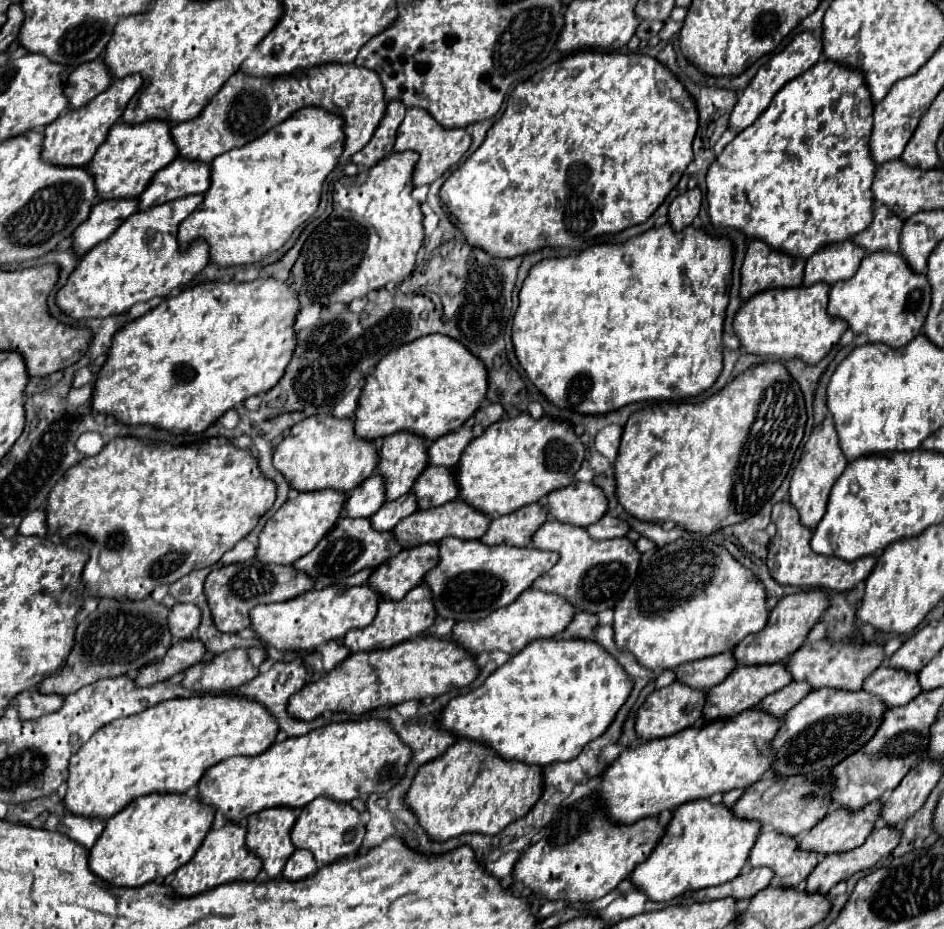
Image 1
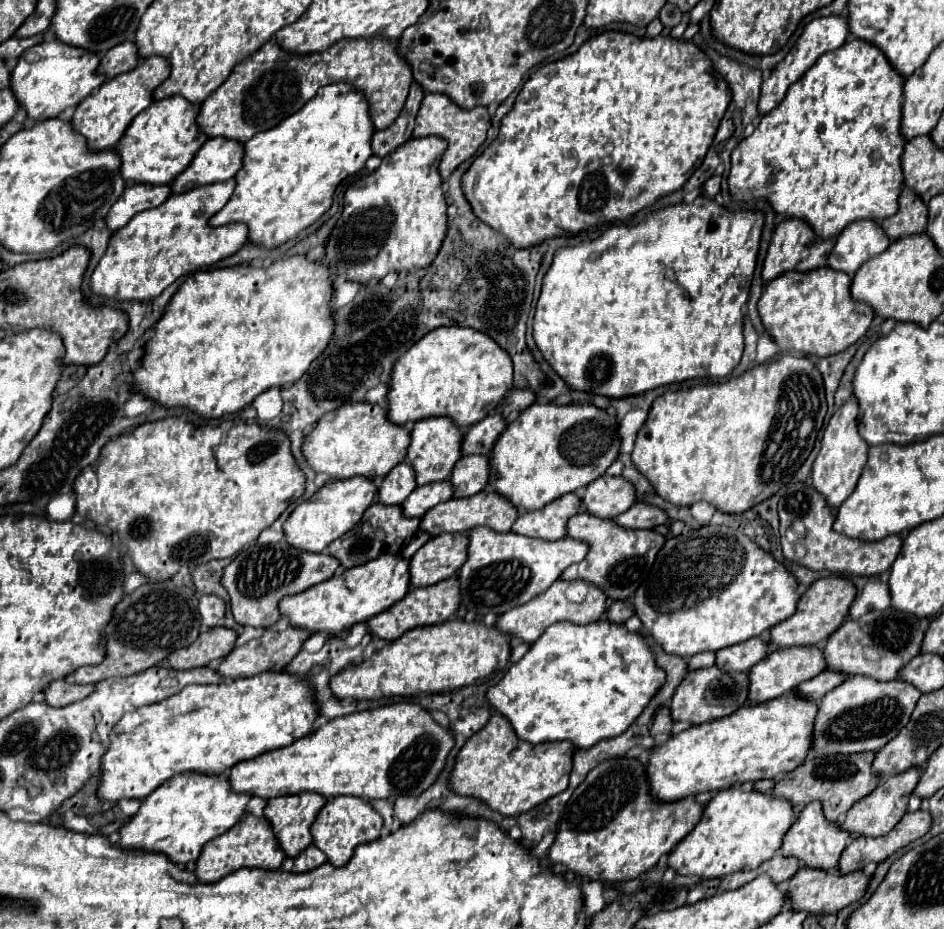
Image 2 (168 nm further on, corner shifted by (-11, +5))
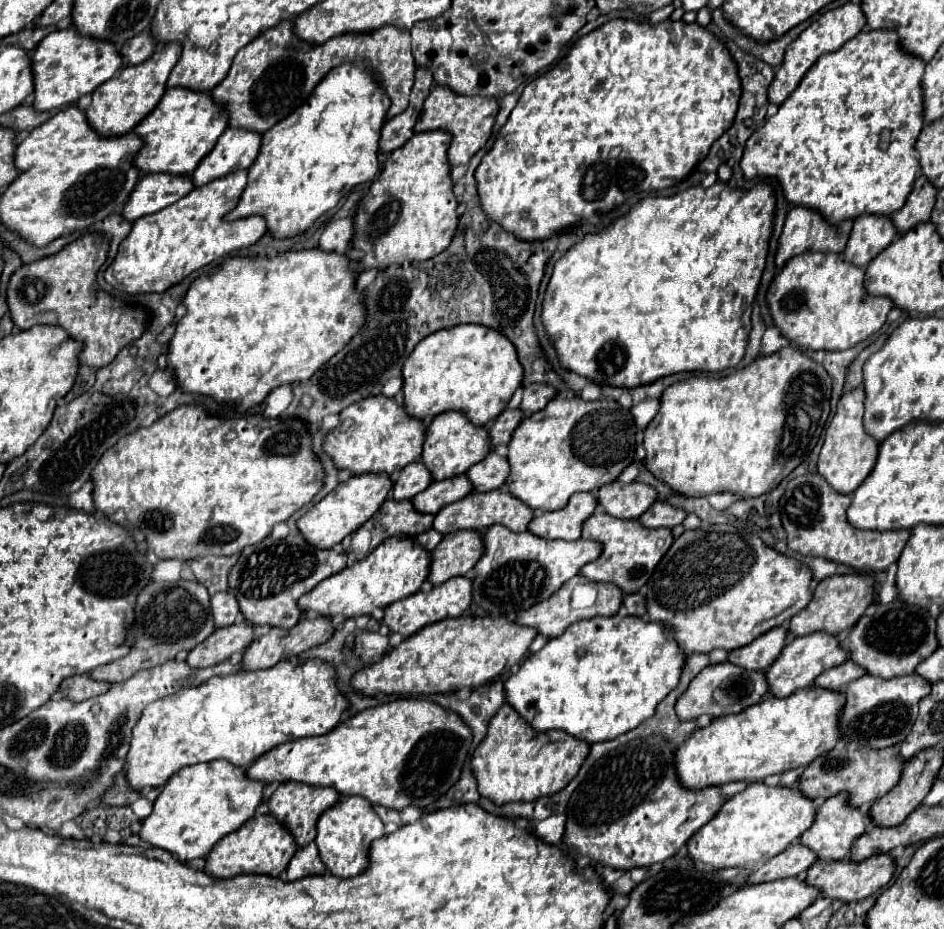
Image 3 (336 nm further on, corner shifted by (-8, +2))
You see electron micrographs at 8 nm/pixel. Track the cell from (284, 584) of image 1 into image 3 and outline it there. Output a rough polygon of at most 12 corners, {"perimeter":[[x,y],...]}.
{"perimeter":[[293,527],[245,547],[229,591],[251,625],[291,629],[297,599],[347,567]]}

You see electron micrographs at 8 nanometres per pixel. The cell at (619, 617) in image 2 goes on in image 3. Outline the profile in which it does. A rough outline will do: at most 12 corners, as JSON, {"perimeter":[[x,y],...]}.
{"perimeter":[[639,593],[623,597],[623,609],[631,617],[645,615],[645,599]]}

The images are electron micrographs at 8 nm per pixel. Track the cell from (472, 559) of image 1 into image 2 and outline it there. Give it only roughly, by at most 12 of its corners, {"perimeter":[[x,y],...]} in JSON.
{"perimeter":[[470,530],[462,606],[504,614],[584,560],[582,540]]}

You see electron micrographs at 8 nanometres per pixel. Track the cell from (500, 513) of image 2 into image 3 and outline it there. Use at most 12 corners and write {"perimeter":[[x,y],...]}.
{"perimeter":[[507,491],[469,493],[433,521],[441,535],[499,523],[525,531],[533,511]]}

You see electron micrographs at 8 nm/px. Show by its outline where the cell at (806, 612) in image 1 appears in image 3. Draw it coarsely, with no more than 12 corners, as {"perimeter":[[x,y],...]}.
{"perimeter":[[869,575],[827,577],[789,621],[793,637],[851,629],[873,601]]}

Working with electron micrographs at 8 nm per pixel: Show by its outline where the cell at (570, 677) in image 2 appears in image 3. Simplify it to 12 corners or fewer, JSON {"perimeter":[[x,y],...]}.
{"perimeter":[[621,613],[569,625],[505,681],[537,733],[649,719],[683,653]]}

